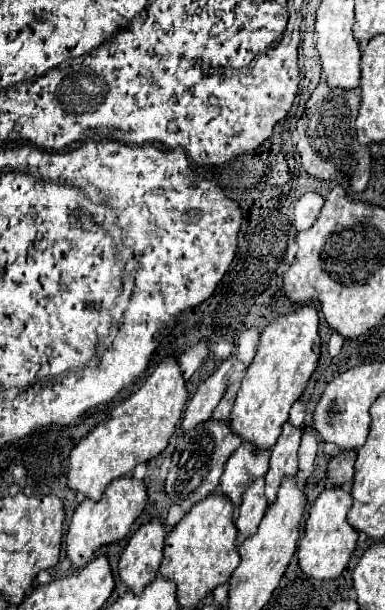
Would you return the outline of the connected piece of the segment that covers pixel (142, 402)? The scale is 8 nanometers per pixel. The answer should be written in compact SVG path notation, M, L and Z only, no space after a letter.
M166 357L160 367L156 367L150 377L146 377L142 387L110 413L112 419L100 427L94 427L72 449L70 471L66 475L68 487L92 501L100 501L100 495L114 479L130 475L138 463L150 461L166 449L168 439L174 435L176 425L182 419L186 399L188 389L178 361L174 357Z

